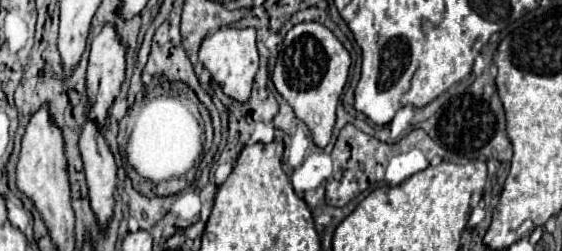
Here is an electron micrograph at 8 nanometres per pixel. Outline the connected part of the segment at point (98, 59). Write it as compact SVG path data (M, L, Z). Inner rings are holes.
M104 23L100 35L94 37L92 41L92 51L90 51L90 63L88 63L88 117L98 121L98 125L102 127L108 115L108 107L112 105L112 101L116 99L116 95L120 93L120 85L124 81L124 69L126 69L126 53L128 47L124 45L124 41L120 39L116 25L114 23Z

